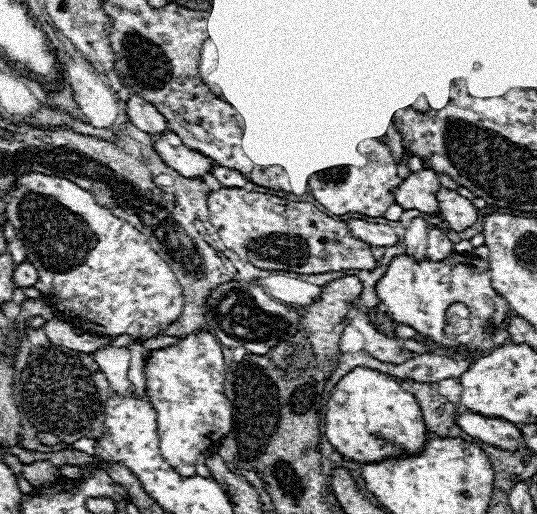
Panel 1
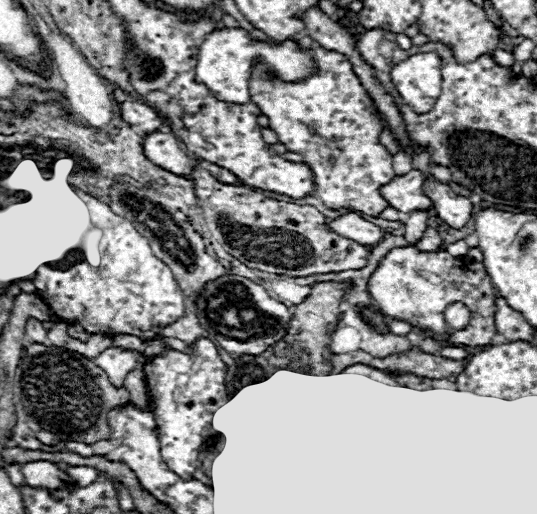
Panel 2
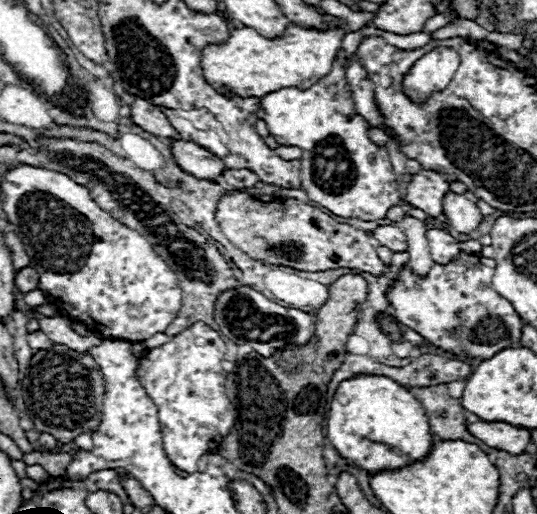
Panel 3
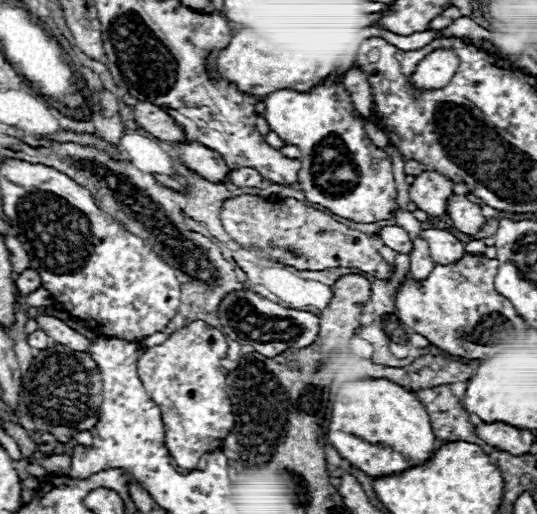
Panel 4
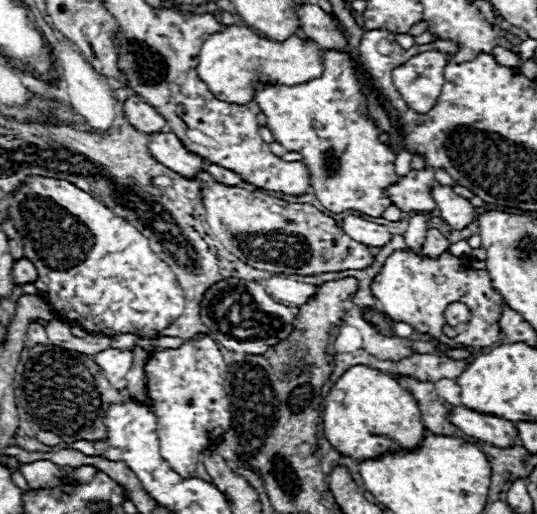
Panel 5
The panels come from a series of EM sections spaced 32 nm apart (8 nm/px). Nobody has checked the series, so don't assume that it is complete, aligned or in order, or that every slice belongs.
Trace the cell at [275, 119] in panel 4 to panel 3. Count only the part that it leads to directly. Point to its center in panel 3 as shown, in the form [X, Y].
[343, 169]

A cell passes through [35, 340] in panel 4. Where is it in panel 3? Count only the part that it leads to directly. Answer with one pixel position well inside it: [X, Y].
[38, 340]

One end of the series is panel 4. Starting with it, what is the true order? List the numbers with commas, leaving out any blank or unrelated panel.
4, 3, 1, 5, 2

